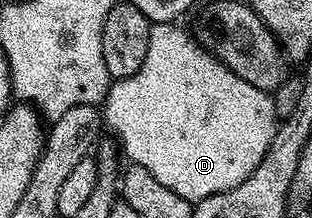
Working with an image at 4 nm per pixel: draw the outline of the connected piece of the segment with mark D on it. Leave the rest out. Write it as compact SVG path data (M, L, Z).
M175 22L152 23L149 34L149 51L145 54L145 62L141 62L141 70L137 70L137 74L133 74L129 78L112 83L111 89L107 91L107 99L101 105L101 115L106 127L115 131L116 138L114 137L114 139L121 145L122 155L124 152L130 163L145 166L145 170L149 170L149 174L153 174L153 178L157 178L157 182L169 186L169 190L181 194L186 200L198 202L207 196L235 188L261 163L263 155L275 141L277 117L274 112L274 102L268 93L257 90L257 86L249 86L249 82L235 77L229 69L224 68L223 63L216 56L212 56L206 48L197 43L194 35L188 29L186 32L185 29L178 28L179 26Z

